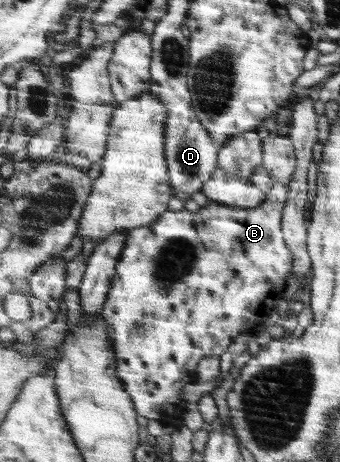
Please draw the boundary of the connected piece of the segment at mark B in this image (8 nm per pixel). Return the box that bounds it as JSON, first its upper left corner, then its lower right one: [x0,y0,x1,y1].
[101,183,293,425]

